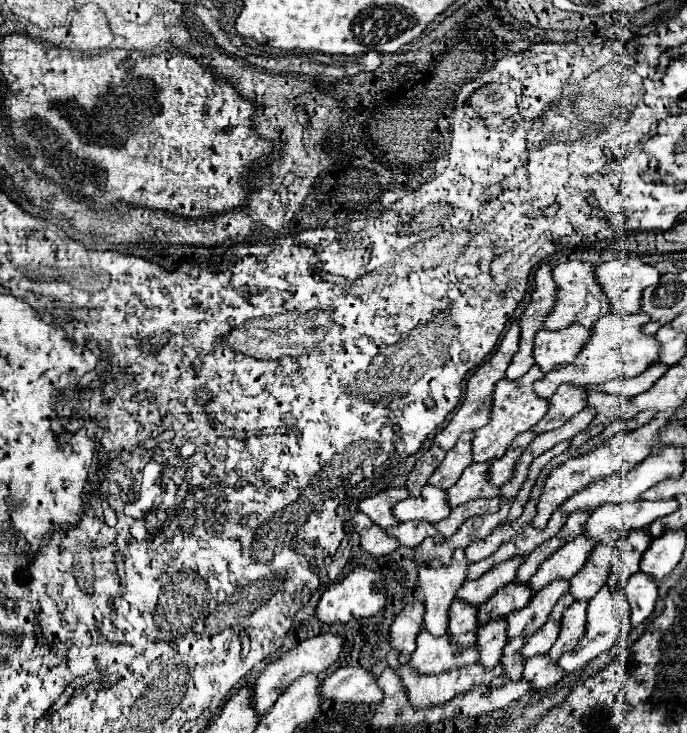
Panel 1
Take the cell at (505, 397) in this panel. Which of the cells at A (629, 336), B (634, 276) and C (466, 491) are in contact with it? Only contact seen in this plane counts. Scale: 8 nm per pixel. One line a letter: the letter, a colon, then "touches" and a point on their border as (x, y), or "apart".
A: touches (534, 391)
B: apart
C: touches (481, 462)

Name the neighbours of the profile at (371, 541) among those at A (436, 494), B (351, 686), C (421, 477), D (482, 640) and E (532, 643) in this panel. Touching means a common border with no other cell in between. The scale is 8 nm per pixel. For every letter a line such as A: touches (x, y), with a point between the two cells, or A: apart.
A: apart
B: apart
C: apart
D: apart
E: apart

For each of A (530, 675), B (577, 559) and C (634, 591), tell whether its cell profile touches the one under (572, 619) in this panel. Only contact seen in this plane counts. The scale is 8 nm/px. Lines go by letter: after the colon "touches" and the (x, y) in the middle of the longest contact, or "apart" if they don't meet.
A: touches (550, 659)
B: apart
C: apart

